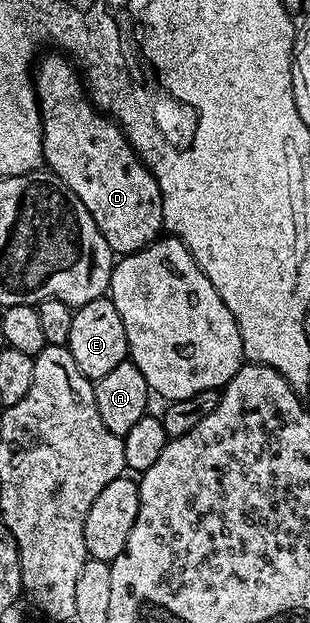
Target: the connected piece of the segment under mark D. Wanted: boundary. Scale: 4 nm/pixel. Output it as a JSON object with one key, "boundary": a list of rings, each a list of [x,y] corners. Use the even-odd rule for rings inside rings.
{"boundary":[[[41,56],[34,69],[36,100],[40,107],[40,122],[44,128],[44,159],[47,168],[58,179],[62,179],[62,183],[66,183],[66,187],[70,187],[70,191],[74,191],[78,199],[82,199],[86,211],[90,211],[90,219],[98,223],[98,231],[102,231],[113,254],[137,253],[157,240],[164,229],[162,191],[154,175],[144,166],[144,162],[128,142],[123,129],[96,108],[77,66],[67,56],[55,56]]]}

